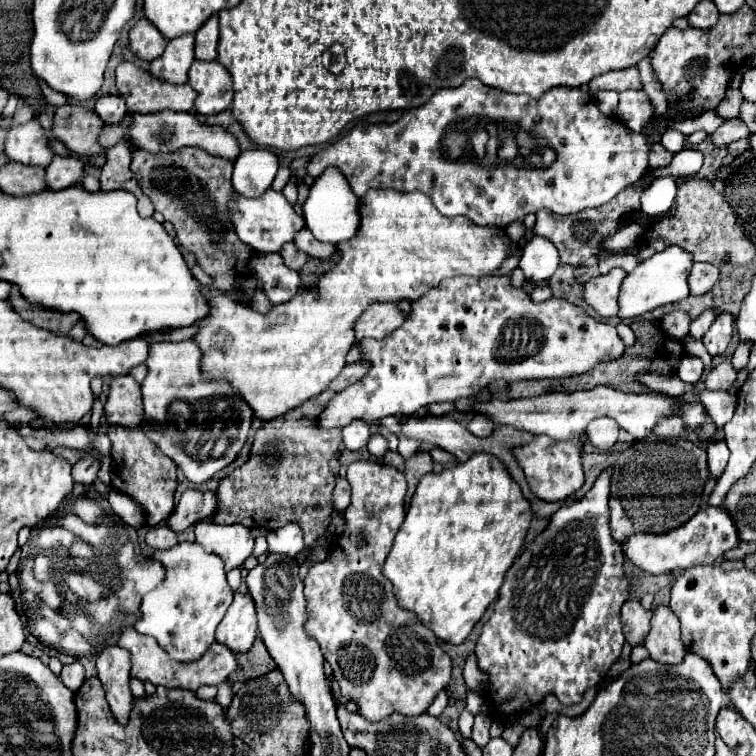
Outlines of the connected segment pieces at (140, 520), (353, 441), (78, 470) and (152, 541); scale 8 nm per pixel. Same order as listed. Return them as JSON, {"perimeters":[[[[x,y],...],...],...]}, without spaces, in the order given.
{"perimeters":[[[[110,490],[108,502],[110,502],[114,514],[118,514],[128,526],[132,526],[132,528],[144,526],[144,510],[140,510],[140,506],[136,506],[136,502],[132,502],[128,498],[128,494],[116,494],[116,490]]],[[[350,422],[344,430],[342,430],[342,436],[344,436],[344,446],[348,450],[360,450],[366,446],[368,438],[370,438],[370,426],[366,422]]],[[[86,454],[83,458],[80,458],[74,466],[72,466],[72,478],[74,478],[76,482],[80,482],[80,484],[90,487],[97,478],[98,471],[98,458]]],[[[160,524],[160,526],[152,526],[152,528],[148,530],[148,534],[146,534],[146,544],[152,546],[154,550],[168,550],[168,548],[176,546],[178,540],[176,540],[176,534],[174,534],[168,526]]]]}

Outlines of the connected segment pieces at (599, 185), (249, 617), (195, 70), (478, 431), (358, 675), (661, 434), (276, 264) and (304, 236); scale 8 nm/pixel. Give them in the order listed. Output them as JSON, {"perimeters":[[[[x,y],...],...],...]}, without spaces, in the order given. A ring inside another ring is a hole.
{"perimeters":[[[[468,78],[456,88],[438,90],[424,106],[406,112],[400,120],[392,124],[368,124],[368,122],[356,124],[344,138],[332,142],[328,148],[314,154],[306,170],[312,178],[316,178],[324,168],[338,166],[342,174],[348,178],[352,192],[358,198],[362,198],[372,188],[394,188],[400,192],[420,190],[428,194],[434,206],[448,218],[466,216],[478,226],[488,226],[488,224],[508,226],[510,222],[522,220],[526,214],[538,212],[542,208],[556,214],[574,214],[574,212],[596,208],[610,202],[618,192],[622,192],[626,186],[642,178],[642,174],[648,168],[648,150],[650,150],[650,142],[644,134],[632,132],[618,118],[612,120],[610,116],[602,114],[594,98],[588,92],[582,92],[580,88],[572,90],[566,86],[558,86],[556,90],[548,90],[544,98],[528,98],[526,94],[502,92],[498,88],[484,86],[482,82],[478,82],[478,78]],[[472,116],[482,116],[490,120],[498,118],[498,120],[522,126],[524,132],[532,132],[538,138],[542,138],[548,144],[548,148],[556,152],[556,160],[544,170],[516,166],[512,162],[482,166],[474,162],[448,160],[442,150],[442,136],[446,126],[452,122],[462,122]]],[[[236,592],[224,620],[216,628],[216,640],[234,652],[246,652],[258,636],[256,620],[256,606],[252,598]]],[[[194,62],[188,72],[188,84],[198,92],[194,112],[196,114],[218,114],[232,104],[234,88],[230,72],[218,62]]],[[[476,414],[467,425],[467,429],[480,438],[491,436],[494,431],[493,428],[493,421],[488,416],[482,414]]],[[[358,460],[350,464],[346,478],[352,486],[352,502],[344,512],[344,532],[336,538],[334,546],[328,552],[328,558],[314,564],[304,580],[304,596],[308,610],[304,630],[320,644],[324,658],[334,670],[332,676],[340,684],[342,696],[354,700],[364,718],[376,722],[392,712],[418,716],[424,714],[436,694],[448,686],[452,662],[450,656],[440,648],[436,634],[432,634],[432,630],[428,630],[428,626],[424,626],[412,612],[400,608],[398,598],[392,590],[392,582],[388,582],[388,578],[384,578],[382,574],[386,554],[390,552],[396,530],[402,526],[406,516],[404,496],[408,484],[398,468],[386,466],[376,460]],[[368,522],[376,524],[376,528],[370,530],[366,526]]],[[[664,418],[664,422],[660,422],[660,426],[656,426],[656,430],[652,430],[652,436],[658,438],[674,438],[674,436],[682,436],[684,430],[684,422],[680,422],[680,418]]],[[[256,252],[252,254],[250,266],[254,276],[262,280],[264,292],[272,304],[286,304],[288,300],[294,298],[294,294],[300,288],[300,274],[288,270],[278,252],[274,254]]],[[[302,228],[302,230],[296,234],[294,244],[298,246],[298,250],[302,250],[304,254],[308,254],[308,256],[312,256],[312,258],[330,258],[332,252],[336,250],[334,244],[318,242],[308,228]]]]}

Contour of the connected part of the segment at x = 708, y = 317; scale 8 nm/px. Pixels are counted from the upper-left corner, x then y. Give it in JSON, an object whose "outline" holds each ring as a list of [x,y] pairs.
{"outline":[[[708,308],[708,310],[704,310],[696,320],[692,320],[692,324],[690,324],[690,334],[694,336],[694,338],[702,338],[702,334],[706,334],[708,332],[708,328],[712,326],[712,322],[716,320],[716,310],[714,308]]]}

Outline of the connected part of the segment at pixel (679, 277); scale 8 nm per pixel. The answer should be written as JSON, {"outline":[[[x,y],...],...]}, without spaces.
{"outline":[[[668,246],[662,252],[656,252],[654,256],[640,262],[640,266],[626,276],[620,288],[620,318],[636,318],[646,312],[652,312],[658,306],[674,304],[690,296],[688,290],[688,274],[692,270],[692,254],[684,252],[680,246]]]}

